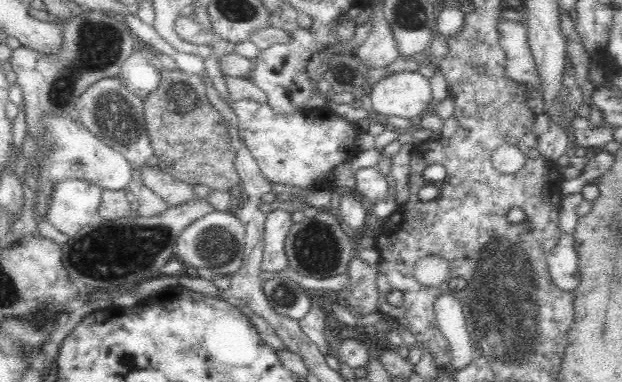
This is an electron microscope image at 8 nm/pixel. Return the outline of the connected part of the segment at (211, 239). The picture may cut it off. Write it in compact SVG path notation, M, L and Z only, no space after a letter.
M210 211L202 218L187 226L177 238L175 252L177 256L194 268L209 268L214 273L234 274L243 265L244 248L246 248L246 227L232 213Z

